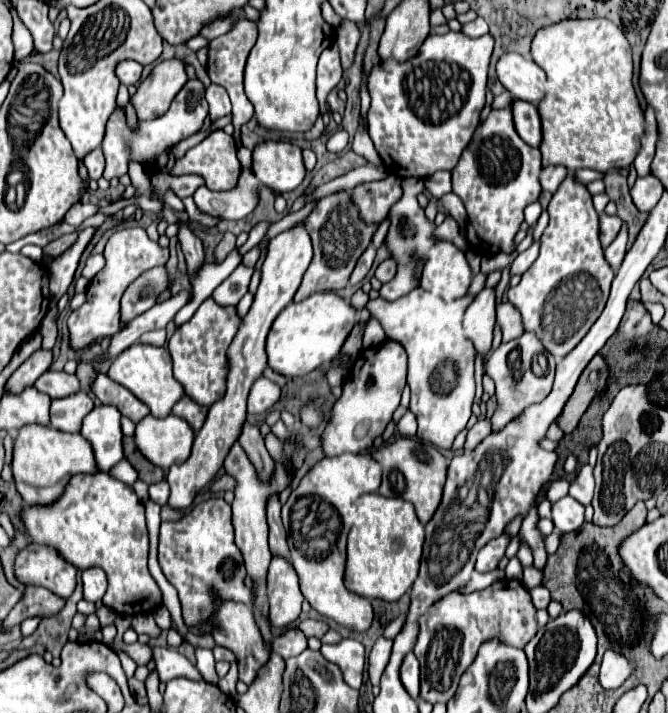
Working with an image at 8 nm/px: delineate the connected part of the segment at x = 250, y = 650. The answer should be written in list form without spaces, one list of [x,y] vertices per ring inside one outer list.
[[[224,602],[218,608],[218,618],[214,618],[214,642],[218,646],[226,646],[228,650],[234,652],[236,662],[238,662],[238,672],[240,672],[240,680],[246,684],[252,684],[252,680],[258,676],[260,668],[268,662],[270,652],[266,648],[266,642],[260,634],[260,628],[254,620],[252,608],[250,606],[242,606],[242,604],[234,604],[234,602]]]

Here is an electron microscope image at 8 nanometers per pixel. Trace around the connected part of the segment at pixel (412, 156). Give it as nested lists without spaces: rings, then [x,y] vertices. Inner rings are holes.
[[[462,32],[430,34],[420,46],[418,54],[404,60],[384,60],[370,70],[368,90],[370,90],[370,110],[368,110],[368,130],[370,138],[384,162],[384,168],[398,178],[428,178],[438,170],[452,170],[458,164],[462,150],[468,146],[484,108],[488,64],[494,48],[494,38],[490,34],[480,38],[468,38]]]

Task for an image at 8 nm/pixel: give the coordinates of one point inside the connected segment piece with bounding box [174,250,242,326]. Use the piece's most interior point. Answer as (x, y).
(212, 275)

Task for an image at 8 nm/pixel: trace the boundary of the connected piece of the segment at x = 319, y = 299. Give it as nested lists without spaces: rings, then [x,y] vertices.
[[[316,292],[302,302],[290,302],[274,320],[268,340],[266,340],[266,356],[268,366],[286,378],[306,376],[316,370],[324,362],[330,362],[342,348],[346,334],[354,328],[356,312],[354,308],[342,300],[334,292]]]

